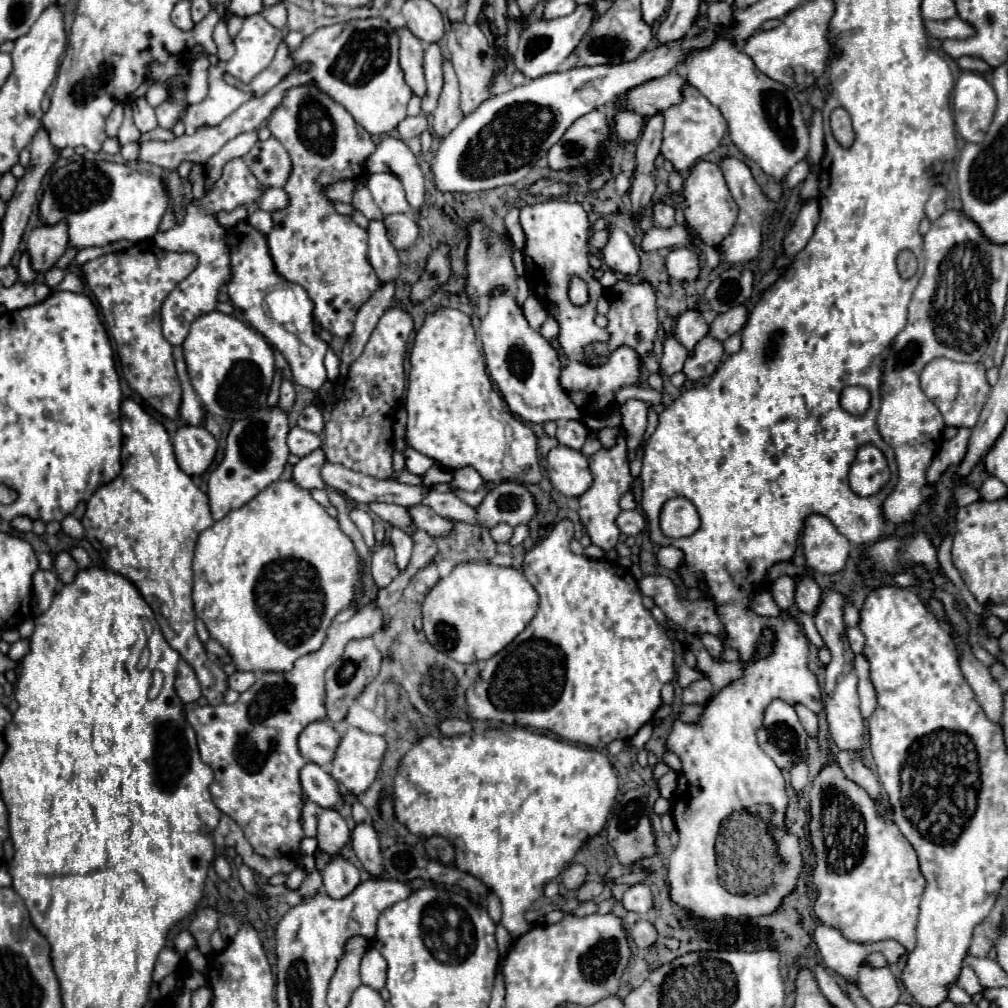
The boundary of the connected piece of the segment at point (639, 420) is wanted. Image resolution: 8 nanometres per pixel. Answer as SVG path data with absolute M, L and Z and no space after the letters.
M628 400L620 406L622 422L620 428L626 432L626 448L628 448L628 460L632 462L636 458L636 452L642 444L644 432L646 432L646 414L648 406L642 400Z

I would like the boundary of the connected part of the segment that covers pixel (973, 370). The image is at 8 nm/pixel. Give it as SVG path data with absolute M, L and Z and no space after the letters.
M934 358L920 374L920 384L924 394L938 406L944 416L946 426L972 428L978 422L980 410L990 394L990 384L986 380L984 364L964 364L948 358Z

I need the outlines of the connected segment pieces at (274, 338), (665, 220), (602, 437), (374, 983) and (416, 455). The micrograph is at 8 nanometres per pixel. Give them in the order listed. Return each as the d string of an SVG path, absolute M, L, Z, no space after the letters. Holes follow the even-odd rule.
M248 220L238 222L232 230L226 230L226 244L230 252L230 280L226 290L230 302L242 312L254 330L258 330L278 352L284 354L292 370L292 380L304 388L318 390L328 382L324 368L324 354L328 344L318 336L318 322L314 320L314 302L308 298L308 292L294 282L284 280L272 262L268 252L266 234L258 232L248 224ZM234 240L238 240L234 244Z
M654 204L654 222L660 228L672 228L674 222L674 208L670 204Z
M606 426L606 428L596 430L596 436L598 436L602 448L610 448L610 446L616 444L616 438L620 436L620 428L610 428L610 426Z
M368 948L368 952L362 958L362 966L360 966L362 984L374 990L382 990L386 984L386 970L388 970L388 964L382 958L382 954L376 948Z
M408 448L404 456L406 456L406 468L408 468L408 472L418 474L418 476L422 476L434 464L428 456L424 456L424 454L420 454L420 452L412 450L412 448Z

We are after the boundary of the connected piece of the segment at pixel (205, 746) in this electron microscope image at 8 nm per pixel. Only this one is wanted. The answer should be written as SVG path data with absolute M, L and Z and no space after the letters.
M368 604L364 608L358 608L356 614L344 622L344 624L332 624L328 628L326 640L320 650L306 654L296 660L294 668L290 672L262 672L256 678L256 684L242 692L238 702L234 704L218 704L218 706L200 706L196 702L186 704L186 718L196 730L198 736L198 748L202 754L202 762L208 764L214 770L214 782L210 784L212 800L214 804L234 818L238 826L244 830L248 842L252 844L254 852L258 852L264 858L280 858L280 856L296 856L300 850L300 842L304 838L304 830L298 822L302 812L302 786L300 786L300 770L306 764L306 758L302 758L298 750L298 736L300 732L316 722L326 718L326 706L324 706L324 672L340 654L344 652L344 646L350 640L360 640L374 636L382 628L382 612Z

